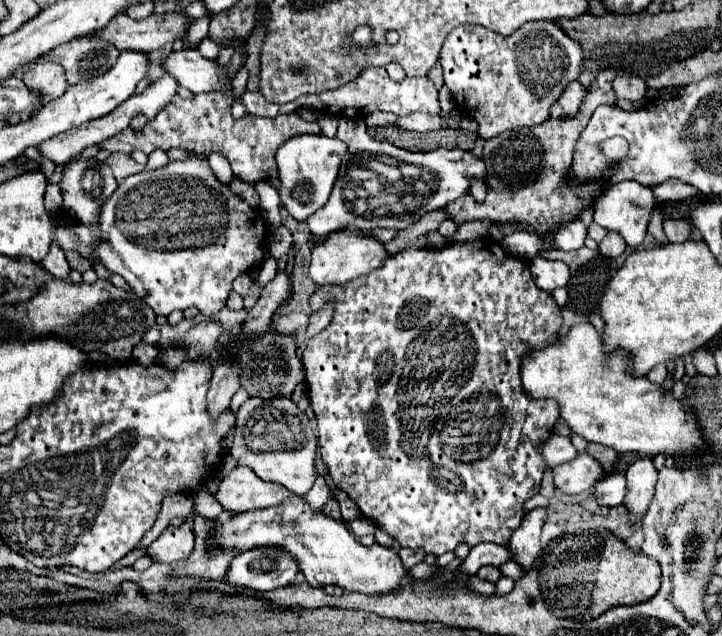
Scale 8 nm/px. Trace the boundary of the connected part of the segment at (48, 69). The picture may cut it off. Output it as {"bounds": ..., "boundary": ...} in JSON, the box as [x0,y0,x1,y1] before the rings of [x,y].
{"bounds":[23,62,69,100],"boundary":[[[39,62],[33,64],[25,74],[23,74],[23,82],[29,88],[37,88],[41,90],[47,100],[55,100],[59,96],[65,94],[65,90],[69,88],[63,66],[55,64],[55,62]]]}

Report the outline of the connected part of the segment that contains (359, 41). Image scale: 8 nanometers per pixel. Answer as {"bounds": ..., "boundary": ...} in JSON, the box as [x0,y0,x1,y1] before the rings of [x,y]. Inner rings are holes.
{"bounds":[351,26,373,48],"boundary":[[[357,26],[351,34],[351,42],[359,48],[367,48],[373,44],[373,30],[369,26]]]}

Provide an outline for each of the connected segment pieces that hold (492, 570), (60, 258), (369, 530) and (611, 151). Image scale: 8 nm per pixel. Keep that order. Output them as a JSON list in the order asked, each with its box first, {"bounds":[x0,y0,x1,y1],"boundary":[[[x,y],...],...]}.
[{"bounds":[477,566,503,582],"boundary":[[[483,566],[483,568],[479,568],[479,570],[477,570],[477,576],[479,576],[481,580],[497,582],[503,574],[501,574],[501,570],[499,570],[499,568],[495,568],[495,566]]]},{"bounds":[41,242,69,278],"boundary":[[[57,242],[51,244],[51,250],[49,250],[49,254],[45,256],[45,260],[41,264],[55,278],[67,278],[67,274],[69,274],[69,264],[65,260],[65,252],[59,248]]]},{"bounds":[349,519,376,538],"boundary":[[[358,519],[349,522],[349,526],[356,537],[361,538],[367,534],[374,534],[376,526],[365,520],[360,521]]]},{"bounds":[601,138,629,162],"boundary":[[[611,138],[611,140],[605,140],[601,144],[601,152],[611,160],[611,162],[617,162],[621,158],[627,156],[629,152],[629,144],[623,140],[623,138]]]}]

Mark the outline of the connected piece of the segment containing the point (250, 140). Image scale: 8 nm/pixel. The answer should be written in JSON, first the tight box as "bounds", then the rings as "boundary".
{"bounds":[99,92,319,182],"boundary":[[[220,92],[211,94],[197,94],[191,100],[175,98],[155,120],[149,120],[143,130],[131,130],[125,128],[123,132],[103,140],[99,146],[107,152],[125,152],[131,154],[133,150],[141,150],[145,154],[161,148],[183,148],[193,150],[199,154],[211,154],[219,152],[223,154],[235,176],[243,178],[245,182],[259,182],[259,180],[271,180],[277,176],[277,164],[275,164],[275,152],[279,146],[299,134],[319,134],[317,122],[307,122],[297,114],[283,114],[275,118],[257,118],[251,114],[245,114],[241,120],[233,120],[231,107],[233,98]]]}

